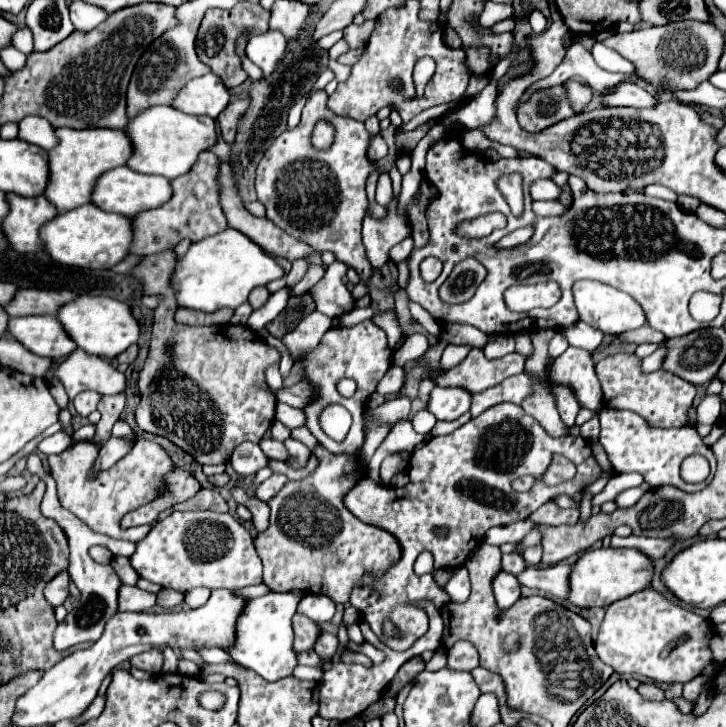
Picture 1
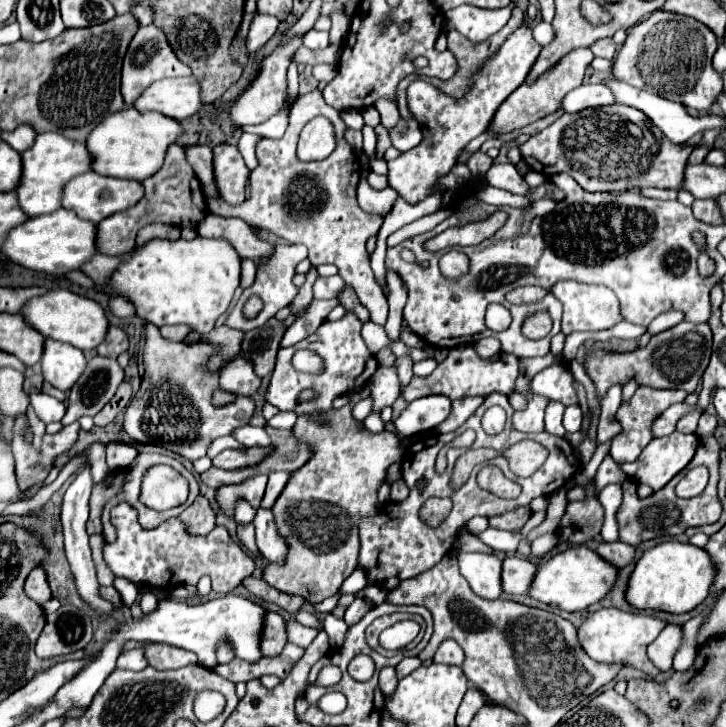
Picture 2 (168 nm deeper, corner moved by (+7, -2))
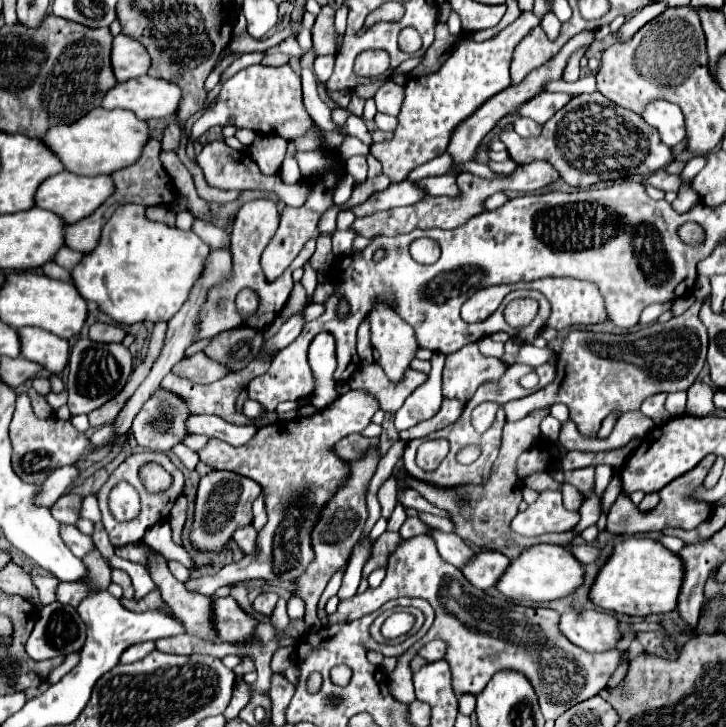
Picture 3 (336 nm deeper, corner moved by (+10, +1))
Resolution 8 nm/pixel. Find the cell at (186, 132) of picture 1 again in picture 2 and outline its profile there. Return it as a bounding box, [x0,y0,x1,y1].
[87,108,185,180]

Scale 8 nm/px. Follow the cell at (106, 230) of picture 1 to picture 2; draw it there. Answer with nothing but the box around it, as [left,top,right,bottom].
[1,208,99,276]

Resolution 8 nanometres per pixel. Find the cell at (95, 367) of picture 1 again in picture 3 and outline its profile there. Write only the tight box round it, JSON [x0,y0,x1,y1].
[18,329,70,375]

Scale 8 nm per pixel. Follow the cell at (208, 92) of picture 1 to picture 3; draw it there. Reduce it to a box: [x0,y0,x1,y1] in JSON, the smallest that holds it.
[102,75,180,119]

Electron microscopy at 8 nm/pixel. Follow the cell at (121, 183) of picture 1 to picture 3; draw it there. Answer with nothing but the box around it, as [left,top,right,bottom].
[36,171,114,223]

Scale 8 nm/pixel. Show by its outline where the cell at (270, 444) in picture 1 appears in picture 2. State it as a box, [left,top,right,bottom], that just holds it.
[233,426,271,448]

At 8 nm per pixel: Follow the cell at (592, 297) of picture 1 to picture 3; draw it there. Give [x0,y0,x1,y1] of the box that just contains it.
[512,277,608,329]

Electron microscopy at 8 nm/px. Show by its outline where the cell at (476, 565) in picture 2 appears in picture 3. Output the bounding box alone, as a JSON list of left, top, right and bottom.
[428,529,474,567]

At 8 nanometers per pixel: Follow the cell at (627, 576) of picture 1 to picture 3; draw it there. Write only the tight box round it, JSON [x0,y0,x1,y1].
[496,543,584,603]

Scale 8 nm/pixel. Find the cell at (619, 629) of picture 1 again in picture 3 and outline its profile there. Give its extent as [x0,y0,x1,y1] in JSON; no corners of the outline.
[558,611,620,653]

